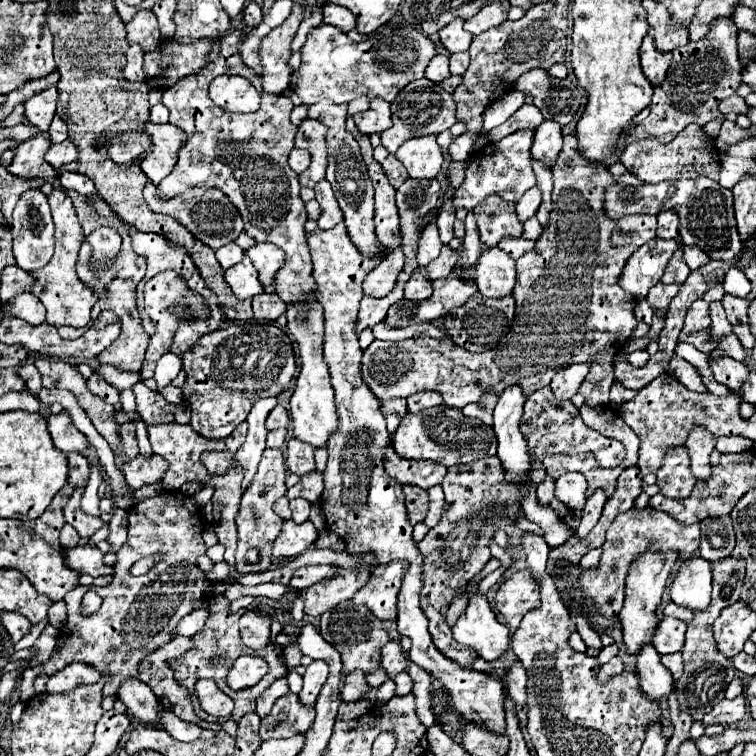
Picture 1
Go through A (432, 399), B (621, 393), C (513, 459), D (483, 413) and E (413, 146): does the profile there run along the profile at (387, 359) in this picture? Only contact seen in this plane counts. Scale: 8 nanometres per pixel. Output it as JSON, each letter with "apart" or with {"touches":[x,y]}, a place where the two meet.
{"A":{"touches":[426,391]},"B":{"touches":[608,391]},"C":{"touches":[512,385]},"D":{"touches":[481,396]},"E":"apart"}

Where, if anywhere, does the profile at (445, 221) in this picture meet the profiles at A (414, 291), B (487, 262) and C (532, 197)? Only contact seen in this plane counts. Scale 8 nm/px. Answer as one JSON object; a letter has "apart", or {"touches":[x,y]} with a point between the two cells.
{"A":"apart","B":"apart","C":"apart"}

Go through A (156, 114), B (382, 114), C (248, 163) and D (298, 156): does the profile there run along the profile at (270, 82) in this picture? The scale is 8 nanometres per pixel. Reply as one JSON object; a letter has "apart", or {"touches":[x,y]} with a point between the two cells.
{"A":"apart","B":"apart","C":{"touches":[267,91]},"D":"apart"}

